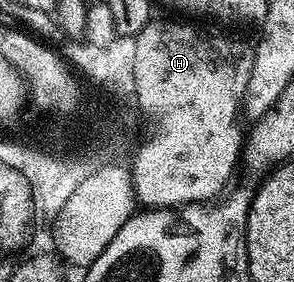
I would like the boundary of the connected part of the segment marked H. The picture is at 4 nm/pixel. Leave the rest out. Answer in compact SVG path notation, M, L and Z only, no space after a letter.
M150 20L146 24L146 28L142 28L142 32L138 32L135 35L140 40L140 43L136 50L136 76L137 76L137 81L139 82L140 93L138 93L134 97L134 102L135 104L137 103L138 105L140 105L141 108L144 109L145 112L148 113L149 116L152 117L154 121L156 121L156 127L153 128L152 135L149 136L148 142L144 140L139 143L139 150L137 152L136 159L133 162L132 183L134 184L134 188L136 189L136 200L137 203L139 203L139 205L144 208L179 208L181 206L190 206L193 204L204 204L207 203L209 200L215 199L217 196L223 195L225 193L224 185L226 185L227 182L231 180L232 173L235 172L236 166L238 170L238 163L241 161L242 158L242 130L240 134L240 128L236 124L236 120L238 120L238 115L240 114L238 109L236 109L236 98L239 98L240 100L240 90L246 89L247 82L251 78L251 66L252 66L252 59L254 54L253 51L250 49L250 46L248 48L247 44L244 42L235 42L234 39L223 38L223 36L220 34L207 34L206 31L195 30L194 27L187 26L187 24L184 22L156 22L156 21L157 20Z

